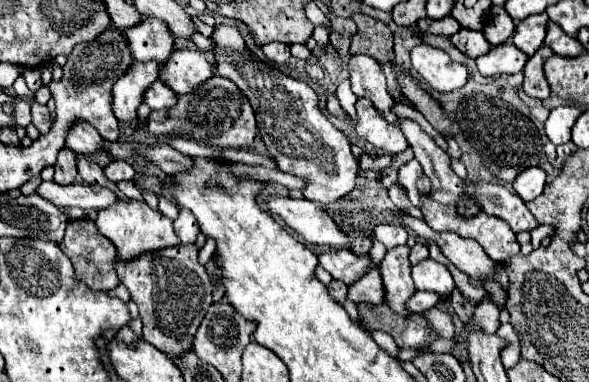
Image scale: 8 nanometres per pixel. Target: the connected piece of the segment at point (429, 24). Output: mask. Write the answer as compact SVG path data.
M452 16L448 18L442 18L442 20L430 20L430 18L424 18L416 24L416 28L424 34L438 34L438 36L452 36L460 30L458 22L454 22Z

